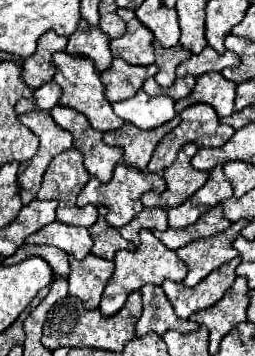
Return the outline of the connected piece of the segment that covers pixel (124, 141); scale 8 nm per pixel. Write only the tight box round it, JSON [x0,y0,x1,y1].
[104,117,180,171]

